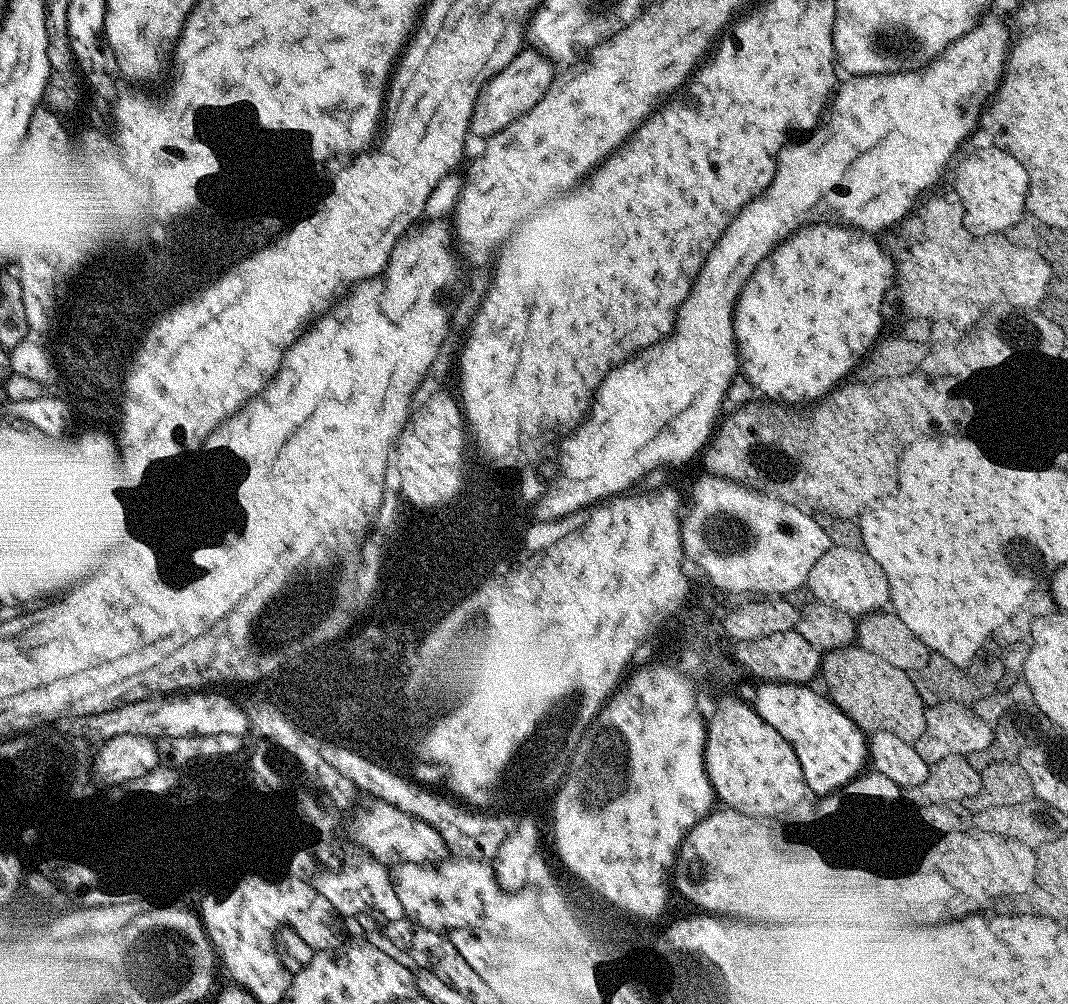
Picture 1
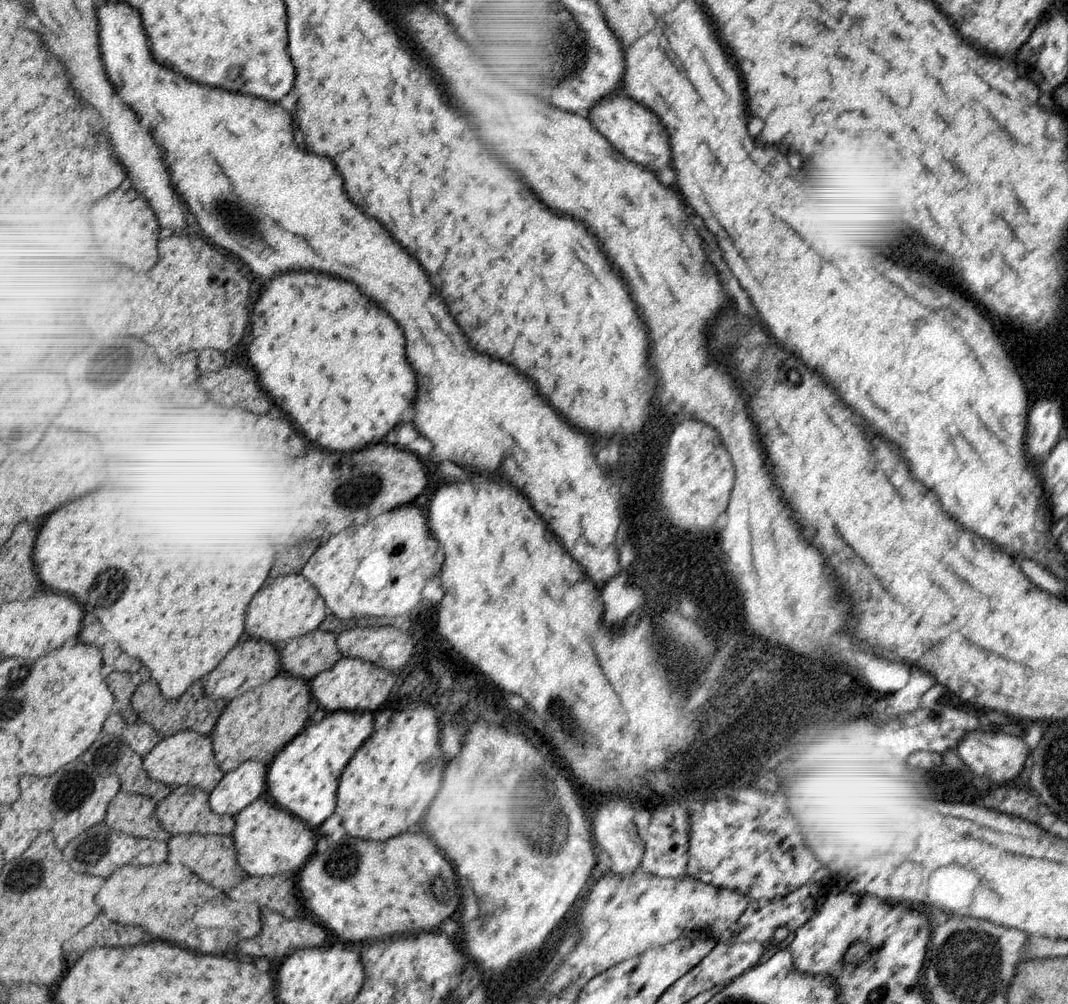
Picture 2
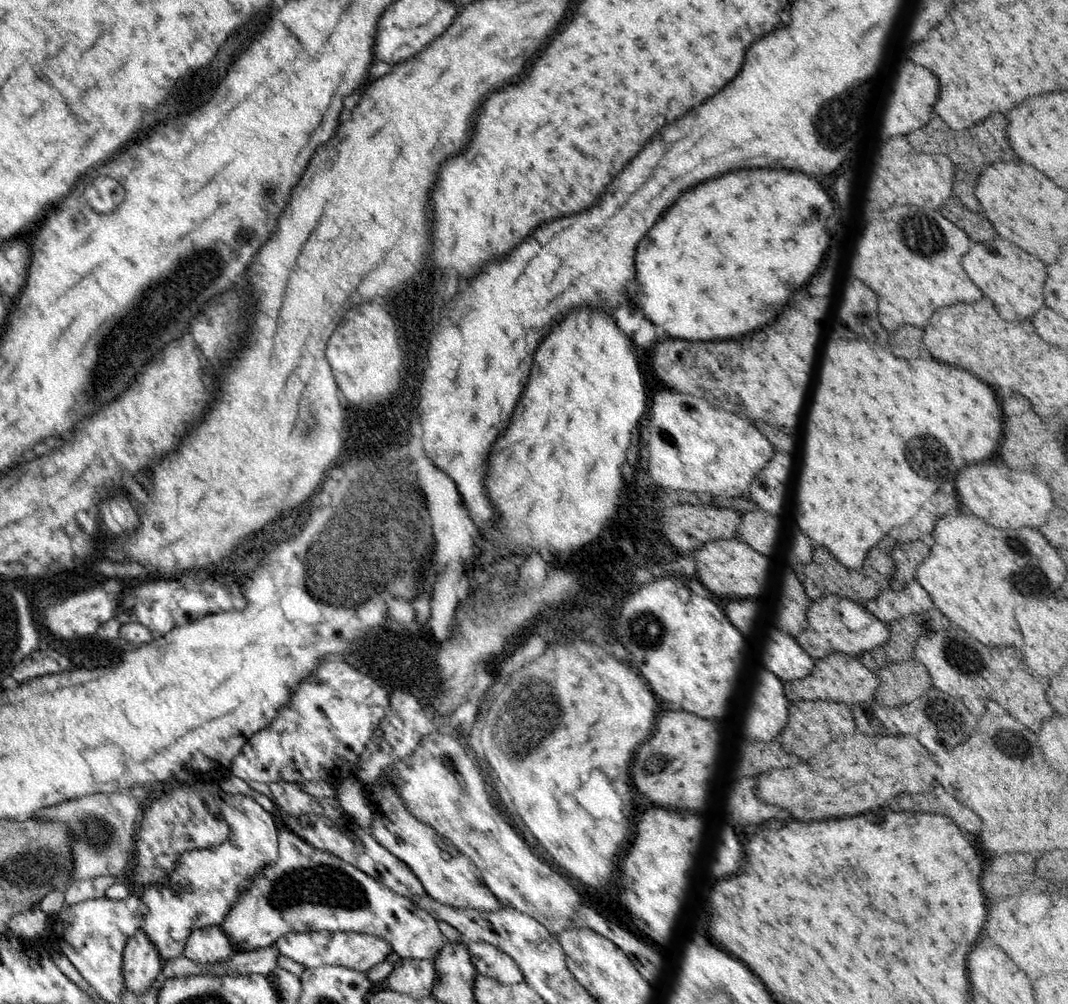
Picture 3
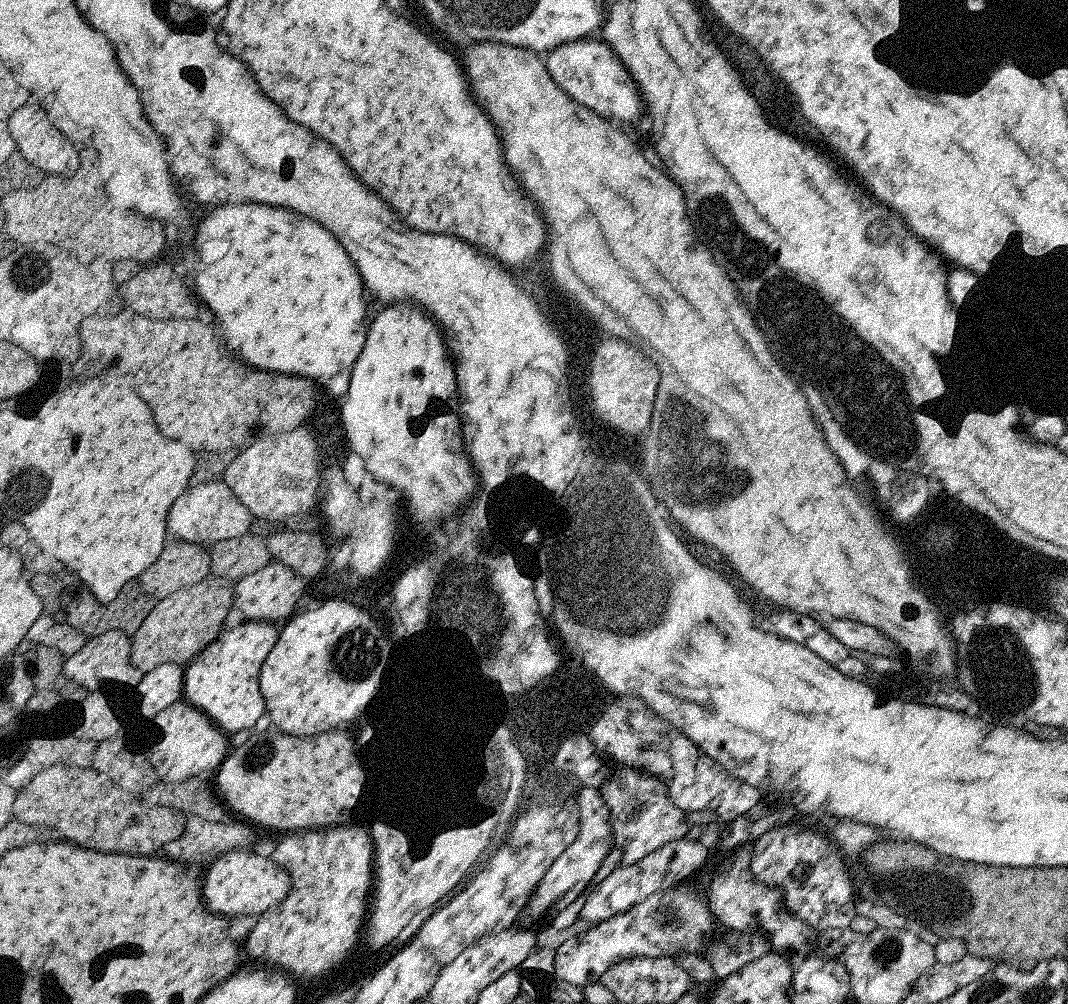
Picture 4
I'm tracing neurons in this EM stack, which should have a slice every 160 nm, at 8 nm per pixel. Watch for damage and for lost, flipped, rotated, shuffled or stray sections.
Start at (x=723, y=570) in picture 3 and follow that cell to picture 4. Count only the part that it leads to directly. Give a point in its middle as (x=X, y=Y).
(x=267, y=596)

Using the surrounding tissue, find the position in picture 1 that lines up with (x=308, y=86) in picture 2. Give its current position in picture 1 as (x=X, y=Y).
(x=817, y=58)

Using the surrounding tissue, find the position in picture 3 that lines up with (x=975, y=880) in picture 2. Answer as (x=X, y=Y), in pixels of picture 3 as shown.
(x=79, y=753)

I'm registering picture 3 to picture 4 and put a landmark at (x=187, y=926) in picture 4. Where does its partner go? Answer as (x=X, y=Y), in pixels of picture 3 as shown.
(x=760, y=889)

